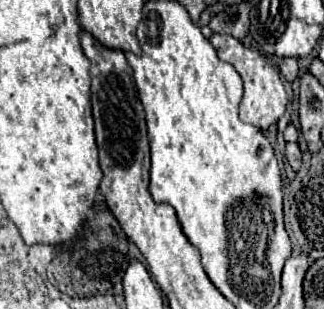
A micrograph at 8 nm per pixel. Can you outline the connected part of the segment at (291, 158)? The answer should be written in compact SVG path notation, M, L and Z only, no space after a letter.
M287 144L287 162L291 164L293 170L301 168L301 150L299 150L299 144Z

